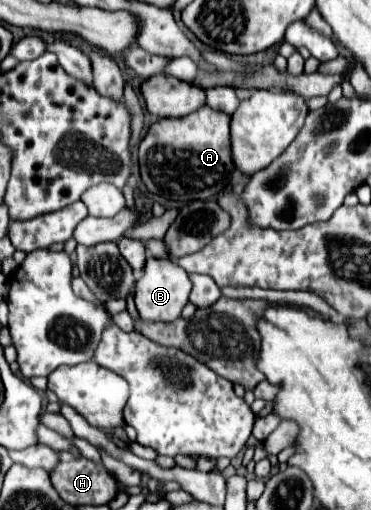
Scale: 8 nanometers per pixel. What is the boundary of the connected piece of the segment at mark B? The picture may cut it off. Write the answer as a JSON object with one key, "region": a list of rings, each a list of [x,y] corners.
{"region":[[[151,257],[147,259],[143,267],[141,279],[137,279],[133,299],[135,299],[135,307],[143,321],[175,321],[177,317],[181,317],[181,311],[189,299],[189,291],[191,291],[191,281],[185,269],[181,269],[171,259]]]}

